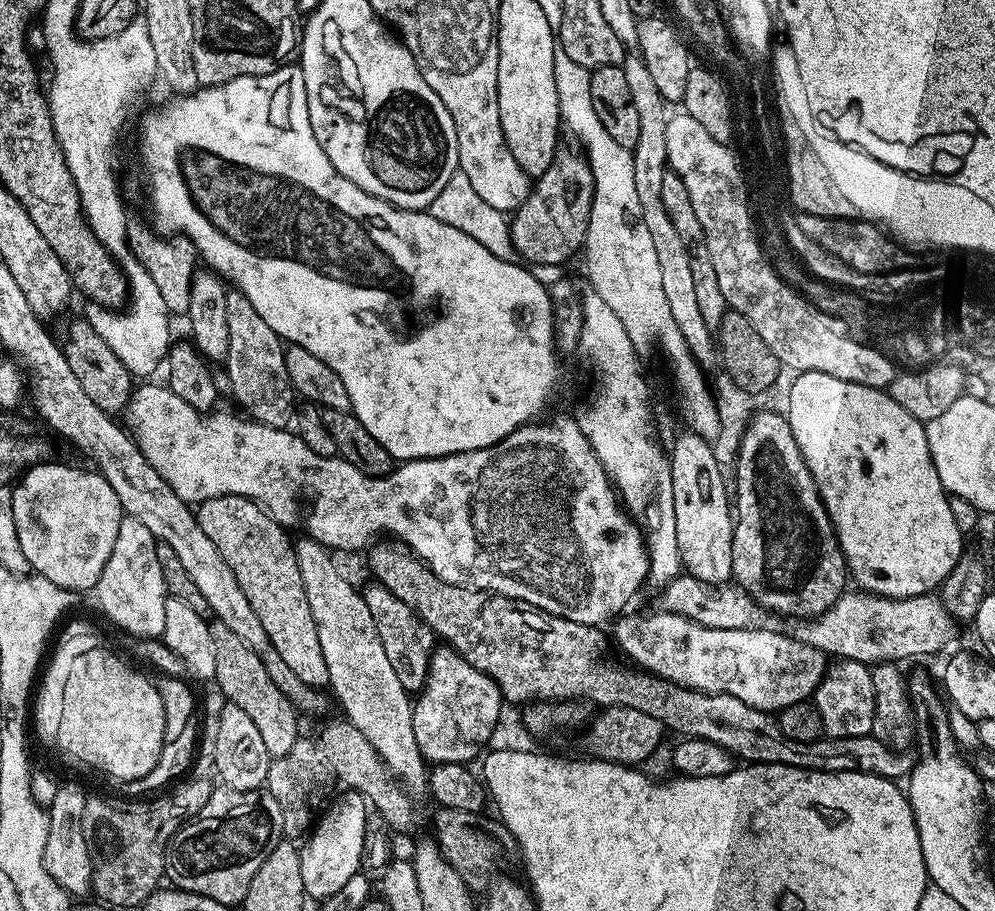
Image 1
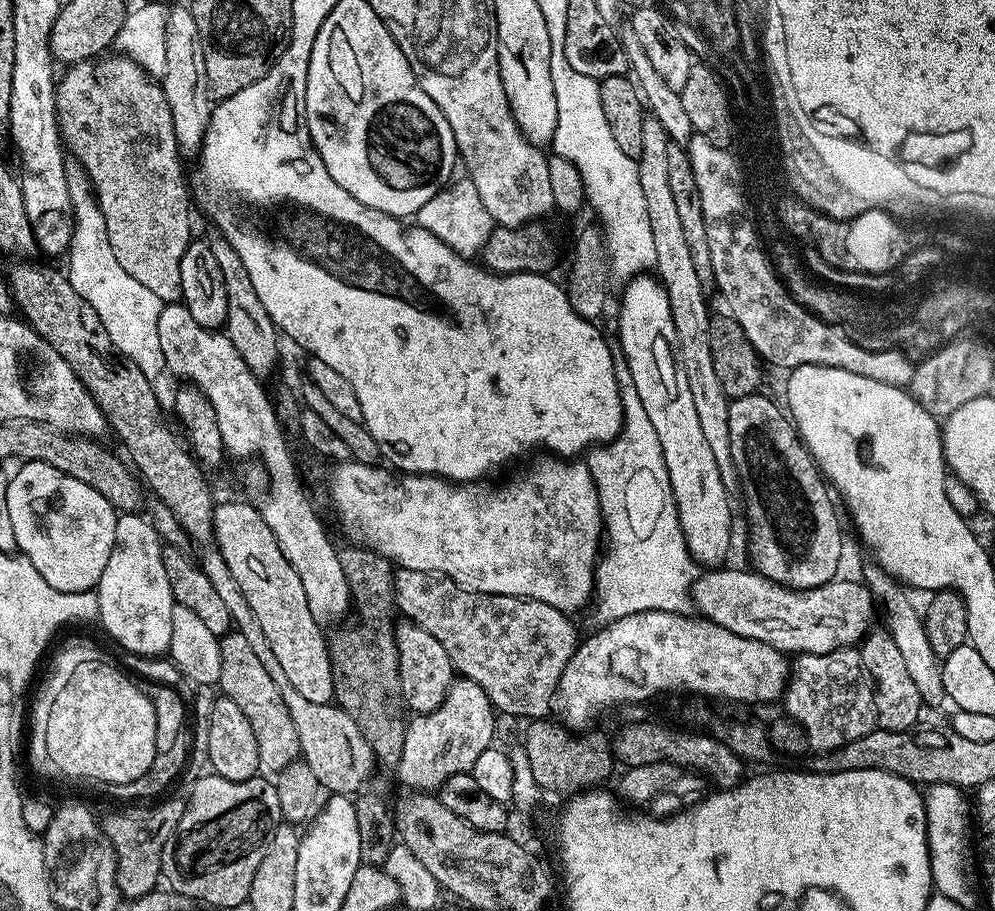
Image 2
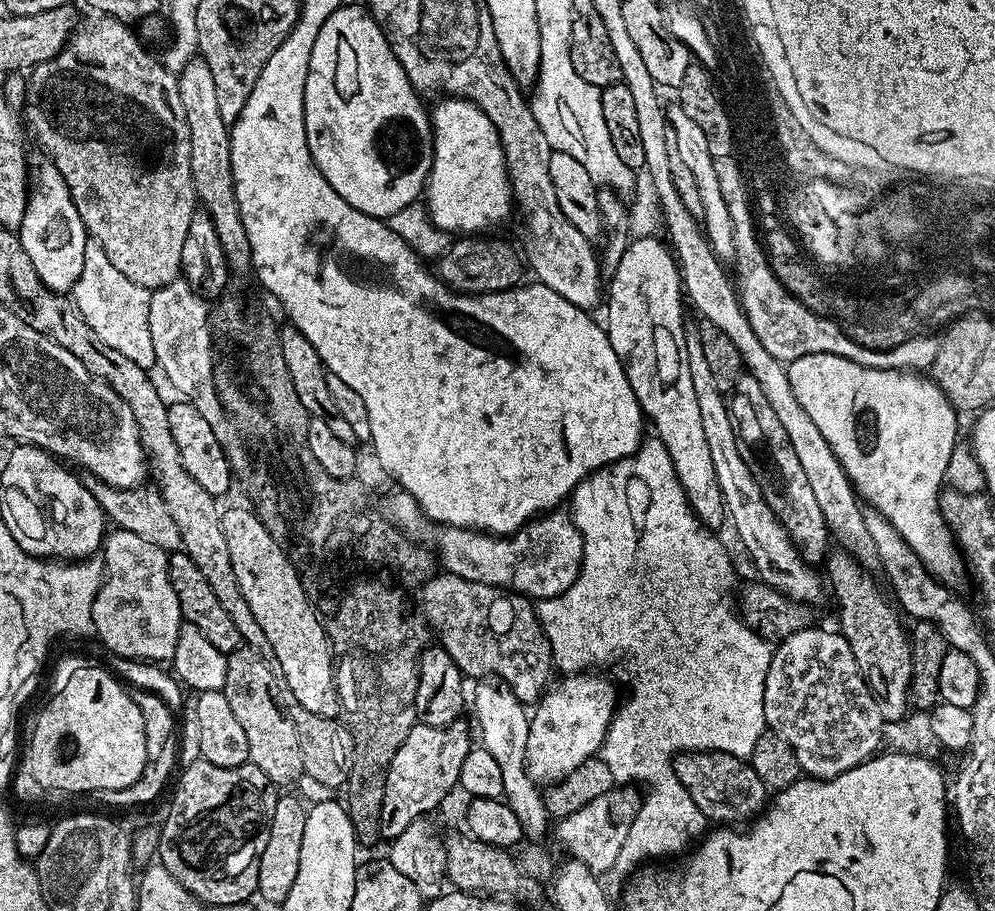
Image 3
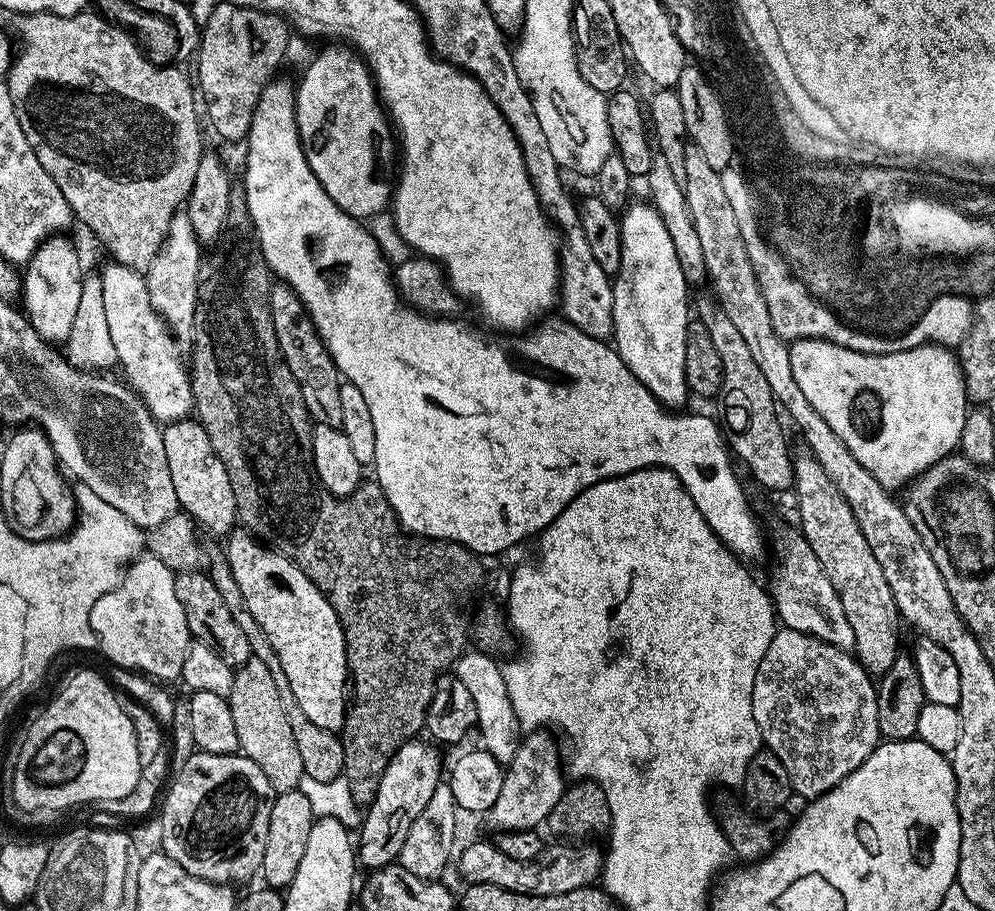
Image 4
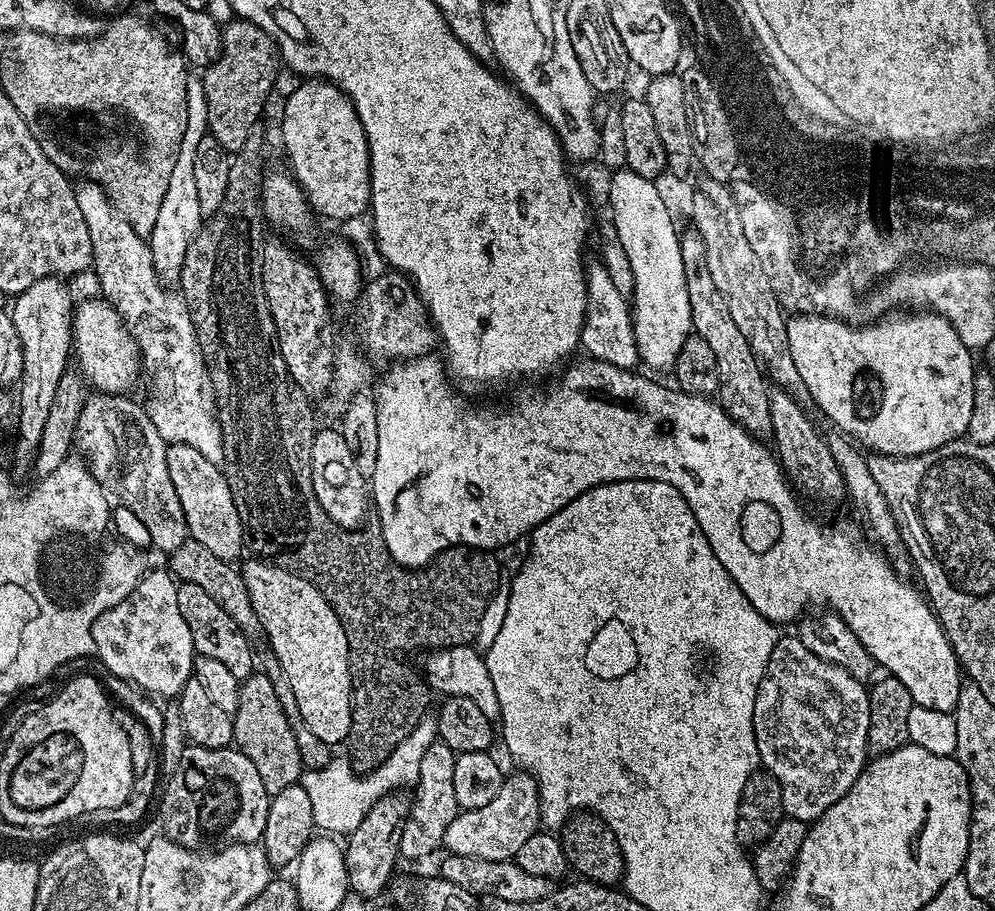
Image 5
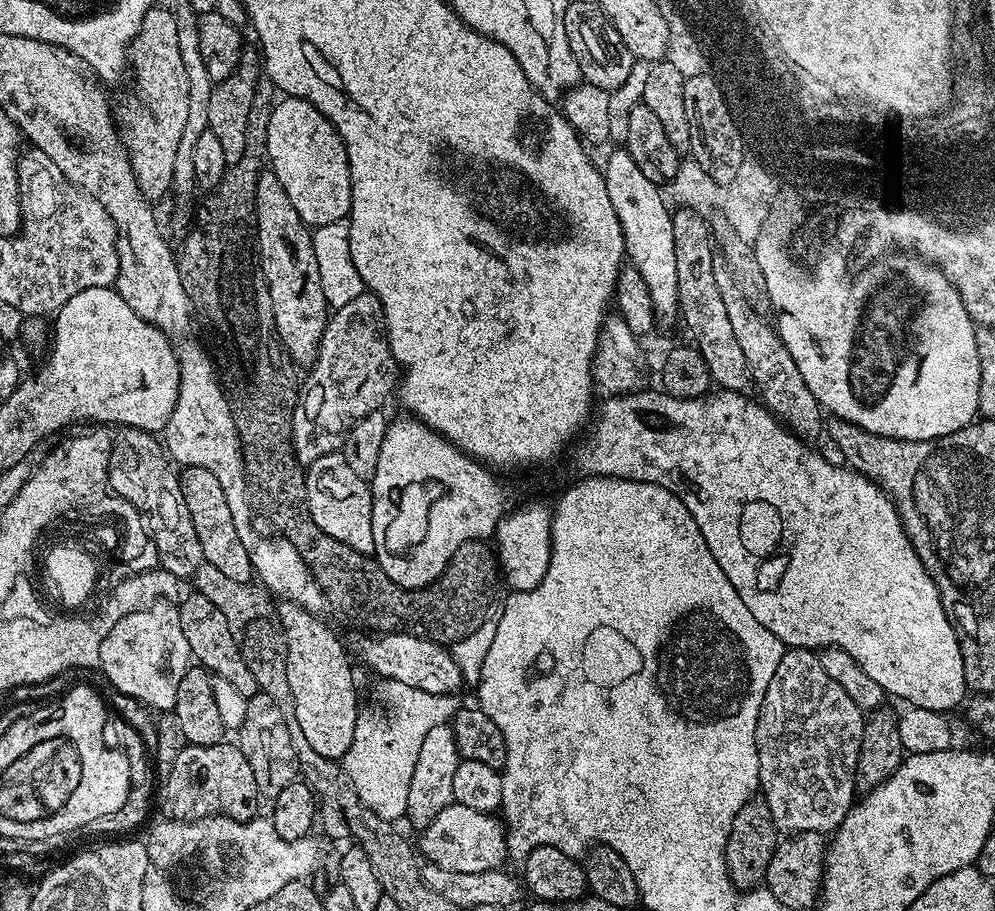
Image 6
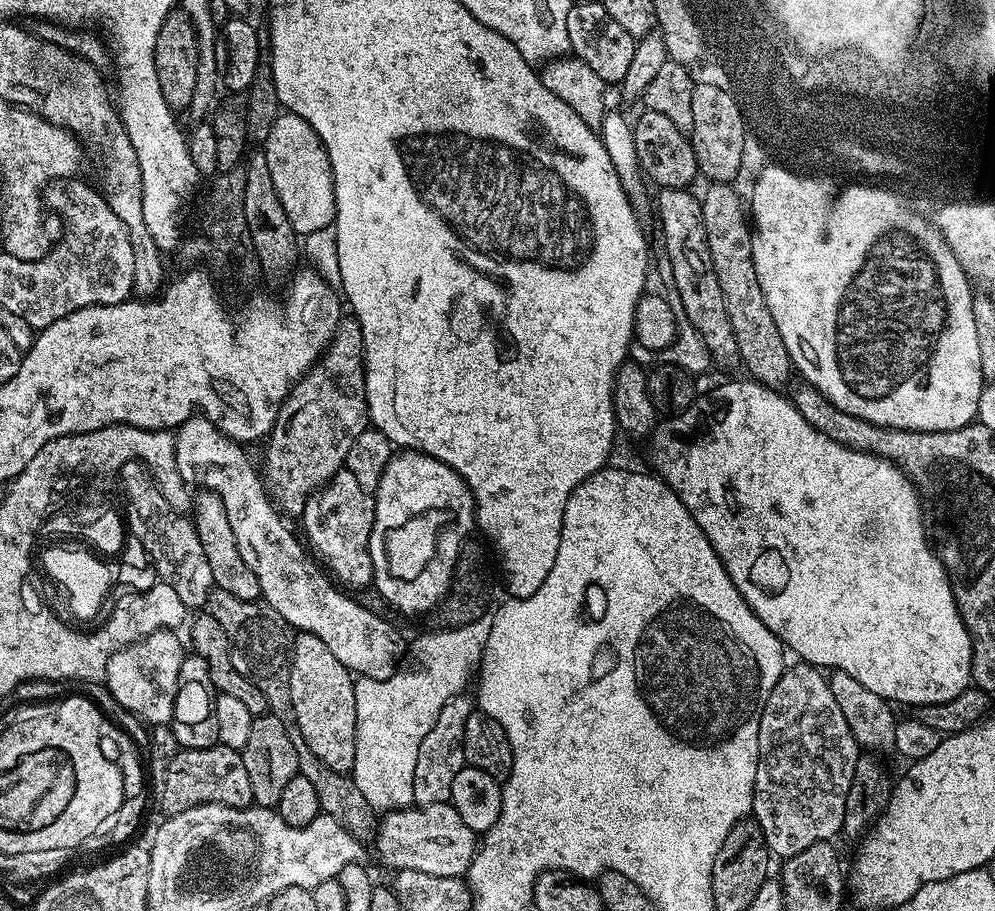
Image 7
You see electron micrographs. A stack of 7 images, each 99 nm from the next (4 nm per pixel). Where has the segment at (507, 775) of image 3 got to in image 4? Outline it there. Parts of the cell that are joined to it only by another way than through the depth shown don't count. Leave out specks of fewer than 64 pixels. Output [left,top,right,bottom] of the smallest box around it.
[454,650,522,766]

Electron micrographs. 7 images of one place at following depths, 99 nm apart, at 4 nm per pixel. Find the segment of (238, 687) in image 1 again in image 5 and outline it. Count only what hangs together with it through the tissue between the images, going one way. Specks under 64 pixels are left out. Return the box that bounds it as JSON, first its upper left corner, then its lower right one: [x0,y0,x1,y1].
[232,671,304,797]

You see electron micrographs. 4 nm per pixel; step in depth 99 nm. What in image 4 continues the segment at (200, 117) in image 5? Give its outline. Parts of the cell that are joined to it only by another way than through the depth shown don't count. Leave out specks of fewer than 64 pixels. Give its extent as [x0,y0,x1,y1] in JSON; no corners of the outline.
[145,211,202,342]

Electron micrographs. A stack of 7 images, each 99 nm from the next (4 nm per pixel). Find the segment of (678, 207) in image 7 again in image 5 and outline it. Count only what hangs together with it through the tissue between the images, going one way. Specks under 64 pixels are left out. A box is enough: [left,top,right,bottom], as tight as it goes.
[680,226,771,442]

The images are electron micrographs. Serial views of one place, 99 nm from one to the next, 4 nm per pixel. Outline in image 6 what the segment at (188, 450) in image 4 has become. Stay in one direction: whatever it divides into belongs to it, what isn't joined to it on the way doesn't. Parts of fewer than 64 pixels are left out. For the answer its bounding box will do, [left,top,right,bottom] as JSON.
[179,468,254,583]

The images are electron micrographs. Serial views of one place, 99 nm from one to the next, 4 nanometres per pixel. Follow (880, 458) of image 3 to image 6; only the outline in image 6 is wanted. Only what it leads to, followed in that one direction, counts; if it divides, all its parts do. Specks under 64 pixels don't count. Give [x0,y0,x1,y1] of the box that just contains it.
[754,231,979,440]

